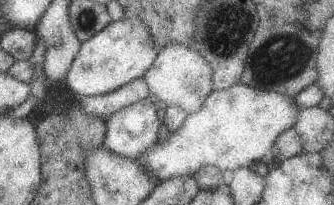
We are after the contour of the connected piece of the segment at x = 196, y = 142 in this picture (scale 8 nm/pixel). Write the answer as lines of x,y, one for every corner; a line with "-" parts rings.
243,83
230,89
215,91
204,108
199,112
190,113
190,117
178,133
172,133
167,142
160,142
146,152
140,158
140,162
158,181
196,176
206,166
216,166
230,174
240,168
252,166
254,162
266,158
268,152
275,151
280,138
297,126
302,110
294,102
294,98
285,93
267,92
265,89
253,88

